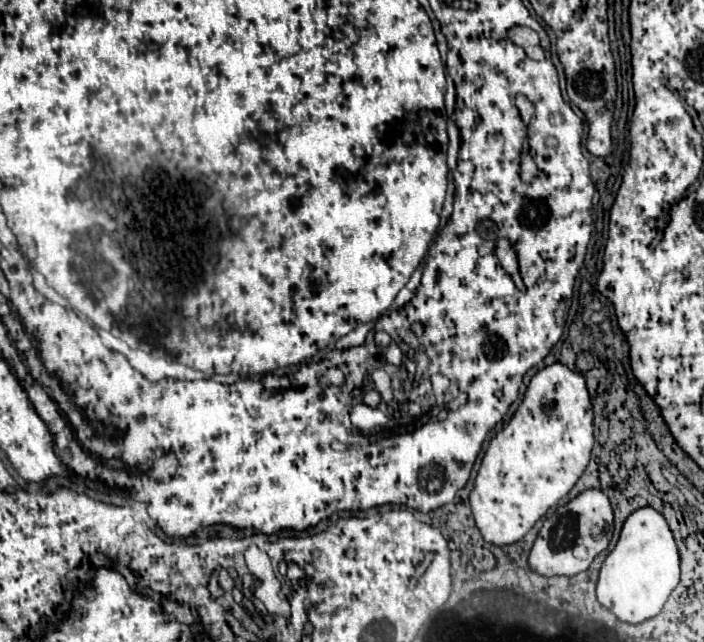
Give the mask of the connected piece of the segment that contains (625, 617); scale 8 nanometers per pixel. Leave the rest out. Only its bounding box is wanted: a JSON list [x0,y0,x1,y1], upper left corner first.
[596,507,680,623]

